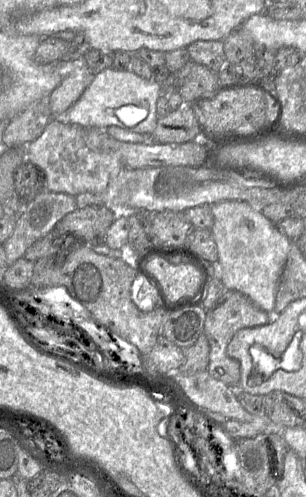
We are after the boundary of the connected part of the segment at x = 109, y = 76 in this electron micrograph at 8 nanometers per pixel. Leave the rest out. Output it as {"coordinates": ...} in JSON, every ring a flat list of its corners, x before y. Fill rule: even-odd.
{"coordinates":[[110,67,94,75,80,98,63,117,54,118,63,118,68,123,84,128,106,129,109,126,117,126,150,136,156,128,156,102,161,94,160,86,153,79,145,80,132,71]]}

